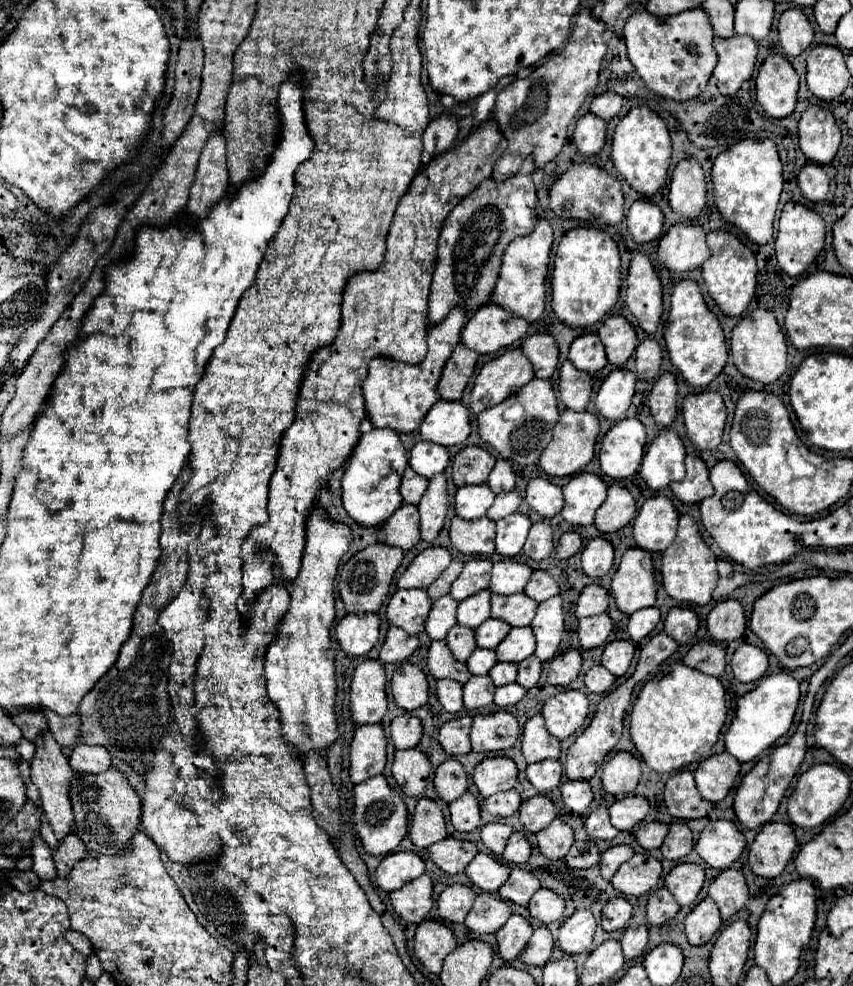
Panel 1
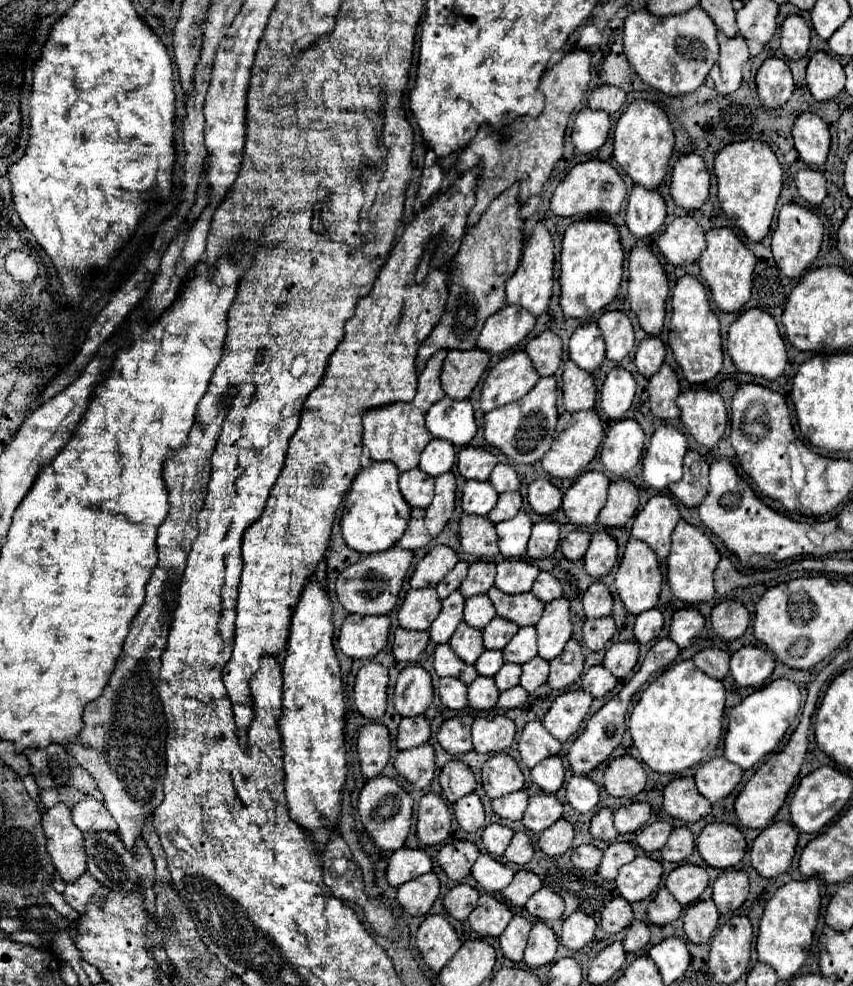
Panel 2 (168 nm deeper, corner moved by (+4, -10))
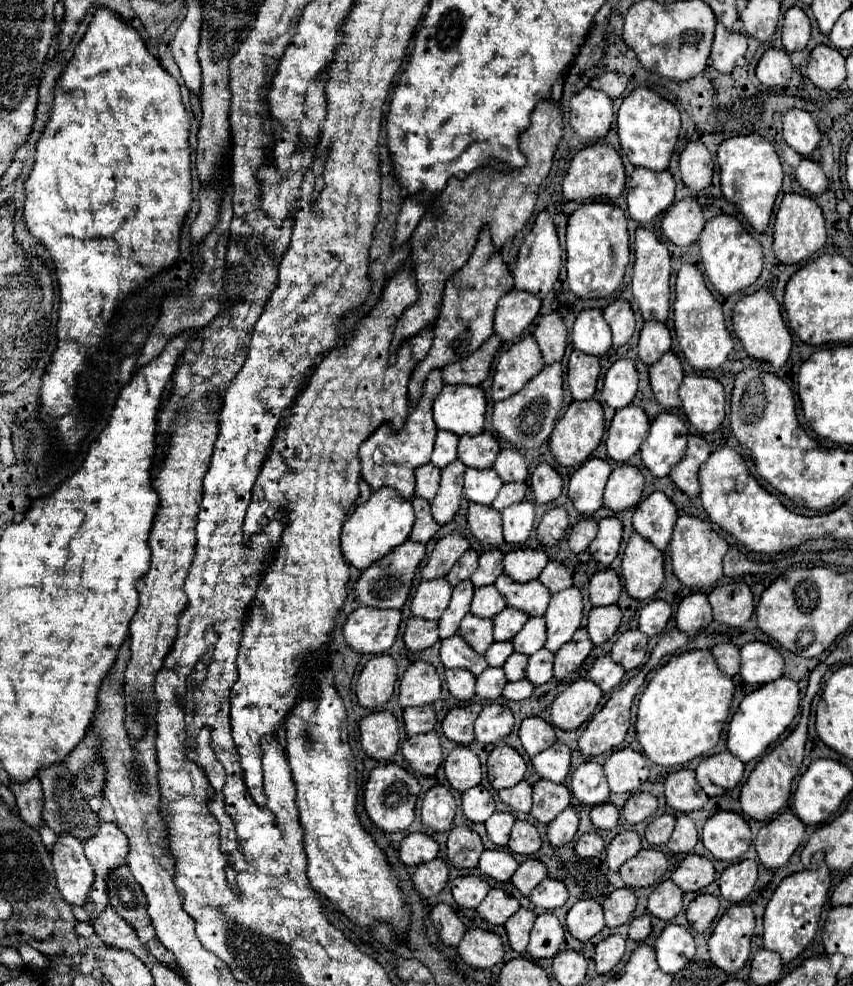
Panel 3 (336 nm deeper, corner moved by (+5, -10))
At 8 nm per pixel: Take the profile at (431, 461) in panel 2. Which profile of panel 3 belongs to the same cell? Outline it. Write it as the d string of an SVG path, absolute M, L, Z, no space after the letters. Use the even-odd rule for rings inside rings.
M438 431L434 453L432 453L432 465L444 469L448 463L452 463L458 457L456 447L458 447L458 437L456 435L452 435L448 431Z

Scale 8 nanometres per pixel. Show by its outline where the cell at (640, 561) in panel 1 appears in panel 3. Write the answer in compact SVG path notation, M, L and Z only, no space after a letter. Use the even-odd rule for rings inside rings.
M634 531L622 557L622 575L634 599L652 599L664 581L664 553Z

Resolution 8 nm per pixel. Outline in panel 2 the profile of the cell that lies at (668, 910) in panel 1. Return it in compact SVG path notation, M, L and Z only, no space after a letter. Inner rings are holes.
M663 887L659 889L657 897L647 907L647 917L655 925L667 925L673 923L681 913L681 905L677 905L675 897Z

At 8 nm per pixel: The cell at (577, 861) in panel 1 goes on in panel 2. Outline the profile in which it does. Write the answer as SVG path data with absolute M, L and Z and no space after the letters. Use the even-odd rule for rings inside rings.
M579 845L573 849L571 863L583 871L595 871L601 863L601 857L603 853L595 845Z

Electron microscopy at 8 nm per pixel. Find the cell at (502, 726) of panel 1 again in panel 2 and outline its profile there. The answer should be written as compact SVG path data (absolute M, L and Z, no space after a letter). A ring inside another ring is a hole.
M477 717L473 721L473 747L477 753L501 753L515 739L515 723L509 717Z

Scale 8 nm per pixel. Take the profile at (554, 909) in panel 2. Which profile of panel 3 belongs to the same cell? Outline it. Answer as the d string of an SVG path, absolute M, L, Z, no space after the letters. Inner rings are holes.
M544 877L532 891L530 899L538 905L538 907L544 907L544 909L558 909L566 903L568 899L568 889L562 881L558 879L552 879L552 877Z

